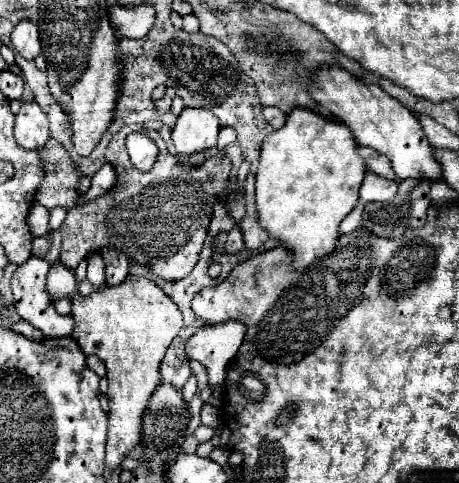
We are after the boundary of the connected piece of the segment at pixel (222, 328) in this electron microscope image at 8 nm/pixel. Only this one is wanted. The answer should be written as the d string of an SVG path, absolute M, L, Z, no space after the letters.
M224 322L216 326L202 326L186 342L186 356L198 360L202 366L208 368L208 386L212 388L212 396L216 398L224 396L224 370L236 356L242 340L244 324Z

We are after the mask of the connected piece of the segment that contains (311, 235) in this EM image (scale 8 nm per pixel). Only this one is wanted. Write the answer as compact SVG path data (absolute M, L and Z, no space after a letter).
M292 110L286 116L284 128L268 134L260 150L260 164L256 172L258 224L270 238L276 238L280 246L288 248L294 268L306 268L316 258L322 258L334 250L336 240L340 238L338 226L342 218L356 206L364 174L364 160L360 160L352 132L348 132L344 124L328 120L312 110Z

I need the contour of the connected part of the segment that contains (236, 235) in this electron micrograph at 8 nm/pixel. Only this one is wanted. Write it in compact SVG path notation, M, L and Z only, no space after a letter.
M232 228L232 230L228 232L228 240L226 240L226 244L224 244L224 252L226 252L226 254L238 254L238 252L242 252L242 250L244 250L244 240L242 240L240 232L236 232L236 228Z

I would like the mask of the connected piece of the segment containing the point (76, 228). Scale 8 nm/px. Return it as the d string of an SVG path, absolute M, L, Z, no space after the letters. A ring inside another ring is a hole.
M138 124L122 126L118 134L110 140L106 148L106 160L116 170L116 184L106 194L88 202L80 202L80 192L74 186L84 174L74 164L64 146L56 138L50 138L40 154L48 172L44 184L40 184L36 192L36 200L46 208L62 206L68 210L66 220L60 226L62 252L58 260L70 270L76 270L78 264L92 254L118 250L124 252L132 262L152 270L152 274L160 276L162 280L174 282L188 276L190 270L196 266L198 254L208 234L214 198L218 198L220 194L224 194L226 200L234 198L234 202L230 204L232 218L240 220L240 216L244 216L242 192L224 192L224 184L230 174L228 158L208 160L202 168L192 168L176 160L176 156L166 148L158 132L146 130ZM130 132L142 132L158 146L158 158L154 166L146 172L134 168L126 152L126 136Z

